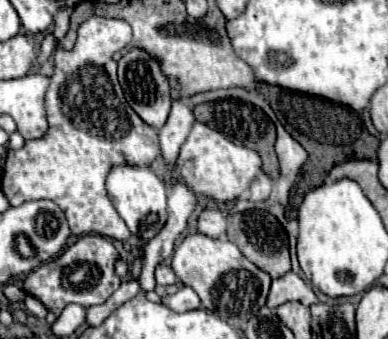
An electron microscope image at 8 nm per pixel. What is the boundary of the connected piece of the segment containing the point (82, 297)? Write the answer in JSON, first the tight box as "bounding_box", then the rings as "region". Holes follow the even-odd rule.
{"bounding_box":[24,234,120,314],"region":[[[86,234],[86,236],[78,238],[76,244],[66,248],[62,256],[32,270],[24,280],[24,292],[38,298],[54,314],[60,314],[64,310],[64,306],[70,302],[82,304],[84,308],[90,308],[94,304],[104,304],[112,296],[112,292],[118,290],[118,286],[120,286],[120,278],[114,272],[114,264],[118,258],[120,258],[120,254],[112,246],[112,242],[108,242],[100,234],[92,234],[92,236]],[[80,266],[82,268],[88,266],[90,268],[88,274],[82,270],[82,274],[74,276],[74,282],[70,282],[70,274],[74,274],[74,270],[78,270]]]}

